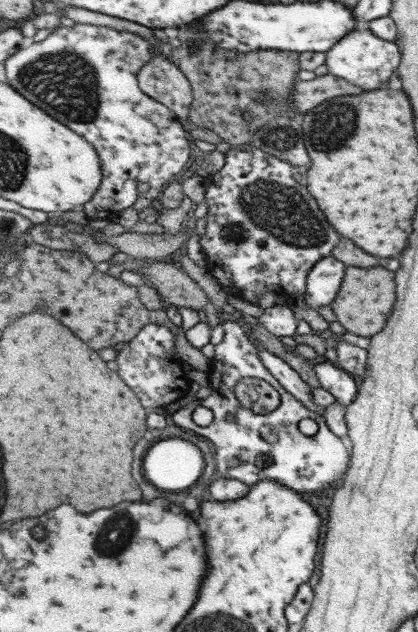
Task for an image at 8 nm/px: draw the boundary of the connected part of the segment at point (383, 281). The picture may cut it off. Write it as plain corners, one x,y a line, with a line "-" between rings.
349,267
349,275
345,275
345,283
340,287
335,301
330,306
335,312
337,321
343,325
347,332
371,337
383,330
395,304
395,281
393,273
381,267
375,269
357,269

